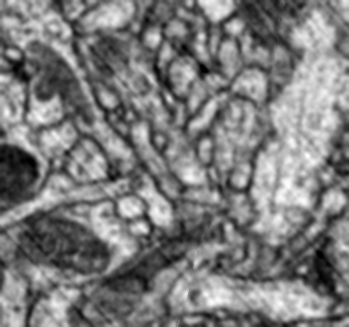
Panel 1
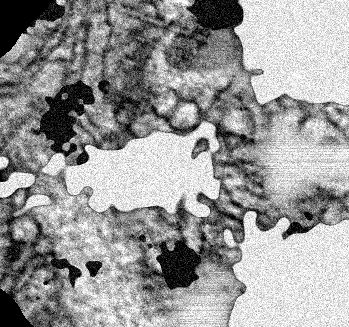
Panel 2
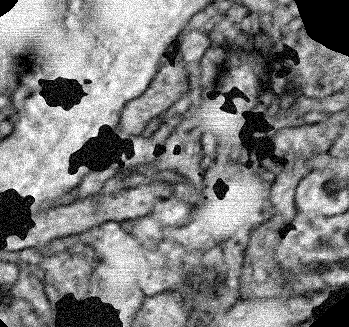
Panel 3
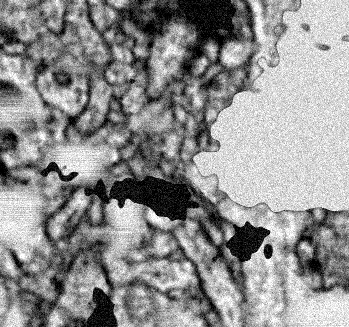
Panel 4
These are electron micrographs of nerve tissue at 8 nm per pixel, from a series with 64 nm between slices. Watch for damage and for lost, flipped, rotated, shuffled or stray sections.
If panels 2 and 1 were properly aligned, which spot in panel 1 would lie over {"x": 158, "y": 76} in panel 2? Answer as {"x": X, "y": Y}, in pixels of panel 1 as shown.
{"x": 124, "y": 256}

